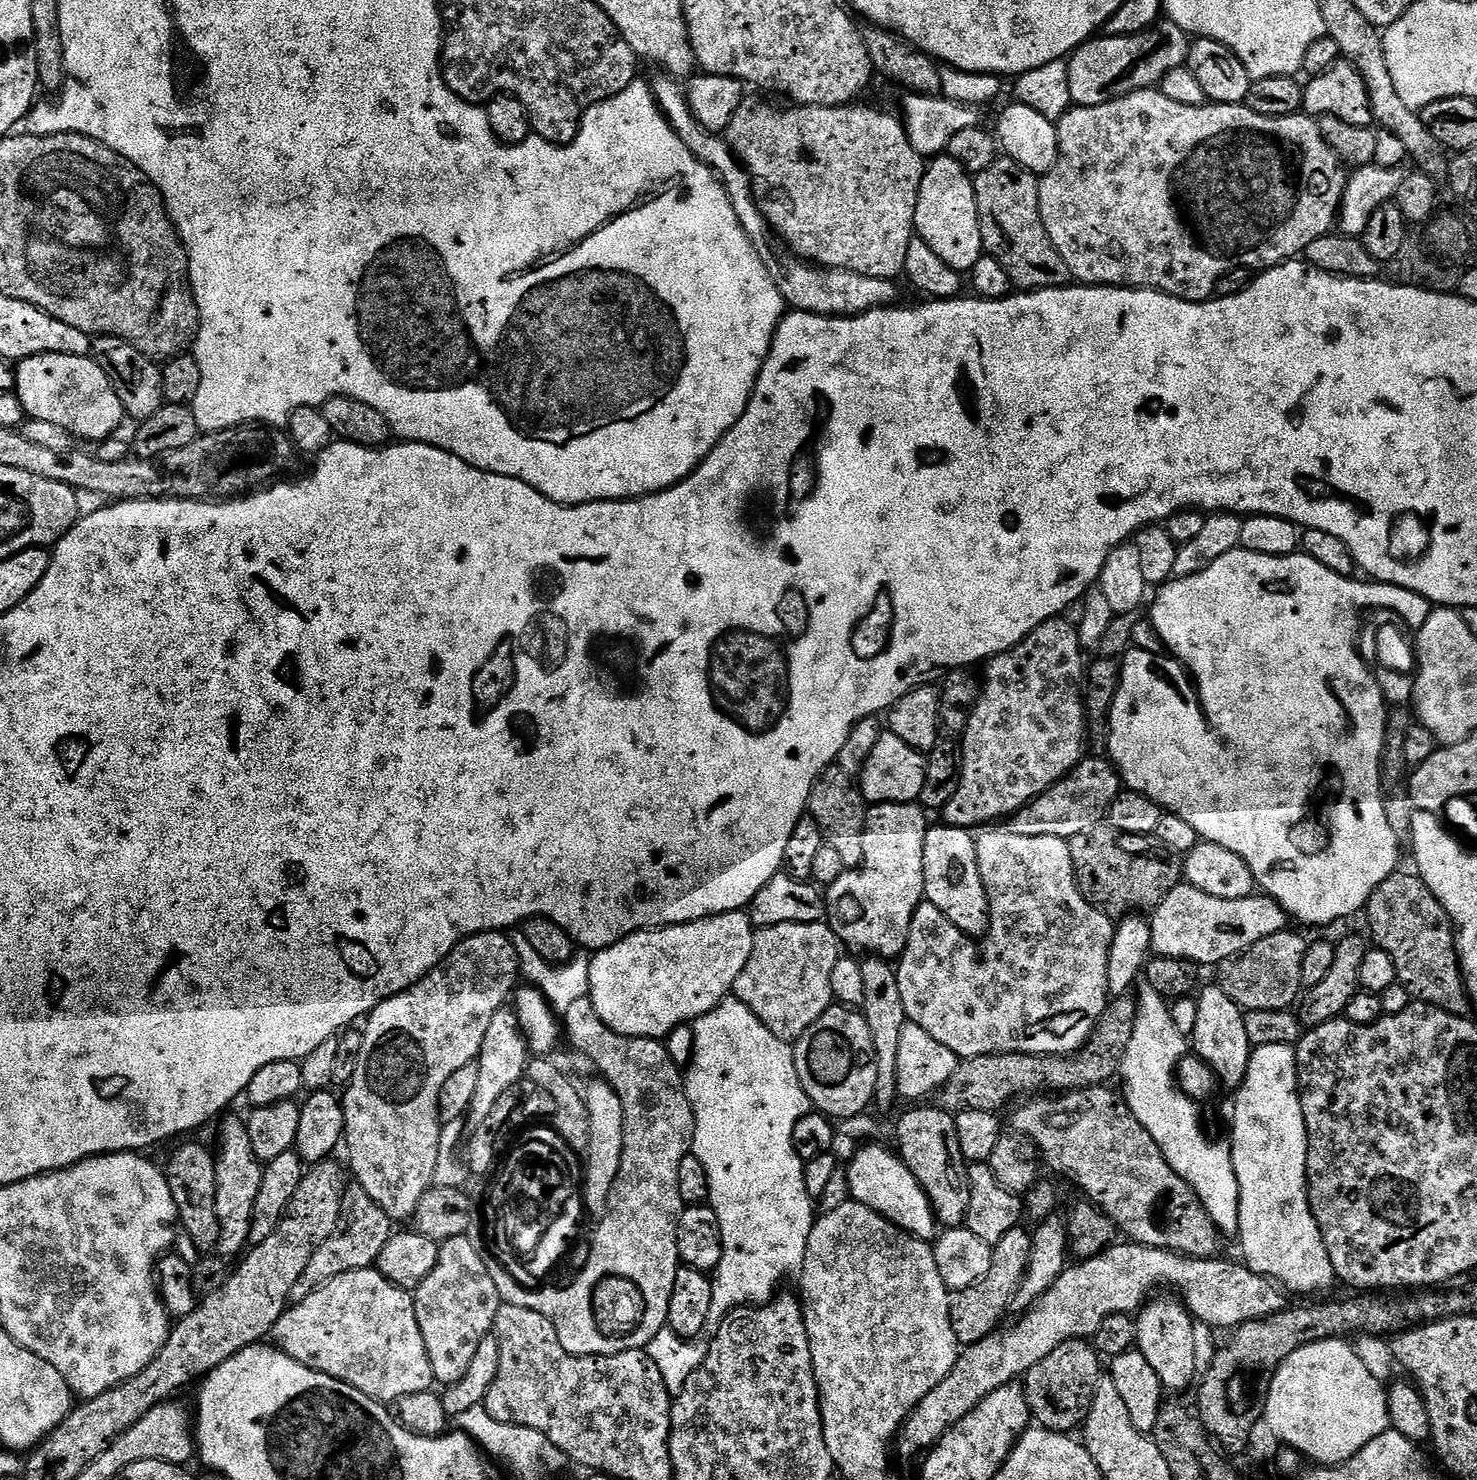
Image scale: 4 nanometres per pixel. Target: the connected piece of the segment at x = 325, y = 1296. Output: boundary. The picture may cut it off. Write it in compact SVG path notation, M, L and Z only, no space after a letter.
M375 1266L338 1274L338 1278L326 1282L326 1286L314 1290L314 1294L295 1301L282 1318L278 1318L271 1339L279 1351L300 1364L346 1382L385 1406L395 1405L398 1398L406 1398L408 1394L427 1392L434 1384L430 1354L426 1354L426 1342L422 1342L422 1330L418 1330L413 1293L391 1284Z

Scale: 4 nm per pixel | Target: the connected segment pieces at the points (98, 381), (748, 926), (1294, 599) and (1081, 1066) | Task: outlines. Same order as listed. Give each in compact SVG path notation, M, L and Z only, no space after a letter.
M66 354L31 356L19 361L15 365L15 370L14 391L20 397L20 404L24 407L25 413L33 420L54 422L54 426L62 426L74 434L80 434L84 424L109 424L110 427L116 428L126 420L125 413L121 411L118 402L118 394L114 394L106 374L96 365L95 360L88 356L67 356Z
M744 910L738 912L723 912L717 916L707 916L701 920L686 922L685 924L670 924L666 928L654 928L642 932L632 932L629 936L623 936L617 944L612 944L608 948L599 949L599 951L591 957L589 962L590 982L588 983L588 995L592 998L594 1010L598 1010L598 1018L602 1018L602 1022L606 1022L606 1026L610 1030L614 1030L623 1036L663 1041L678 1026L682 1026L683 1024L691 1025L699 1016L705 1016L710 1010L714 1010L724 1001L729 993L735 989L738 974L742 974L746 962L750 960L750 950L753 948L754 929L752 919L748 917L747 911Z
M1236 547L1215 558L1198 573L1175 577L1167 584L1159 585L1157 592L1160 593L1152 604L1152 628L1173 657L1159 656L1139 646L1129 648L1120 660L1120 681L1108 715L1107 755L1115 764L1121 781L1131 791L1141 792L1159 804L1165 812L1173 812L1178 818L1190 822L1201 841L1222 846L1242 858L1242 862L1250 866L1250 874L1254 874L1256 887L1263 895L1282 905L1295 923L1297 920L1300 924L1313 924L1316 928L1323 924L1336 924L1354 915L1359 908L1361 911L1371 898L1372 890L1397 871L1399 864L1396 863L1400 860L1402 848L1402 841L1390 830L1379 782L1380 758L1390 708L1375 680L1375 671L1364 663L1357 648L1358 629L1362 624L1360 612L1367 608L1385 608L1388 612L1404 616L1412 630L1418 630L1432 613L1433 605L1405 588L1364 580L1351 580L1312 556L1254 554Z
M1125 994L1117 996L1109 1003L1107 1010L1102 1014L1102 1018L1096 1023L1096 1028L1089 1034L1088 1041L1084 1043L1078 1051L1072 1053L1071 1056L1030 1056L1028 1054L998 1054L997 1056L979 1056L978 1058L970 1058L969 1060L961 1059L958 1070L954 1072L954 1078L950 1078L950 1082L946 1082L946 1086L942 1086L934 1097L935 1107L940 1108L943 1112L965 1112L966 1110L986 1110L987 1112L999 1113L1000 1108L1007 1109L1013 1102L1019 1101L1021 1098L1031 1097L1033 1094L1059 1094L1061 1092L1077 1092L1083 1088L1099 1088L1109 1083L1108 1079L1115 1077L1120 1070L1120 1063L1126 1054L1126 1046L1130 1046L1130 1034L1134 1034L1134 1018L1136 1012L1136 1002L1131 995Z

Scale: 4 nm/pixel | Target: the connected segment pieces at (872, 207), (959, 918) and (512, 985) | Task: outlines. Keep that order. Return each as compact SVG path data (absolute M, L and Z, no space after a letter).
M746 98L738 106L734 118L726 129L726 139L729 148L736 154L737 160L744 165L748 176L752 180L752 198L756 202L758 210L764 216L768 227L781 241L788 243L787 251L793 256L799 256L801 260L808 261L822 268L841 268L847 272L857 272L867 276L883 276L896 278L903 273L906 266L906 249L914 239L916 227L916 199L920 189L920 179L924 176L926 167L925 157L914 150L910 138L904 129L904 121L899 115L892 112L883 112L880 108L871 108L864 102L843 104L837 108L809 108L807 106L788 106L781 112L776 112L772 104L764 100L752 100Z
M933 823L924 839L924 894L927 903L938 906L951 924L966 936L983 937L988 930L988 895L982 882L976 853L976 836L967 828Z
M480 932L476 936L468 936L462 943L456 944L454 950L440 963L439 968L431 968L417 984L411 984L406 990L402 990L398 994L394 994L390 998L386 998L379 1006L369 1012L366 1017L368 1025L362 1028L364 1033L364 1041L362 1042L362 1050L358 1058L358 1066L354 1070L354 1078L343 1089L342 1103L344 1106L344 1139L343 1147L348 1147L348 1164L350 1176L356 1179L355 1183L365 1192L368 1197L373 1200L389 1219L393 1222L411 1221L412 1215L418 1210L418 1202L422 1198L422 1194L426 1194L428 1189L433 1187L432 1179L434 1178L434 1166L438 1166L438 1154L440 1153L440 1145L442 1137L442 1125L438 1114L439 1094L442 1086L449 1081L462 1066L475 1061L482 1050L483 1027L489 1016L498 1008L505 1007L504 1000L513 995L517 991L518 983L522 973L520 970L520 959L514 950L511 939L504 932Z

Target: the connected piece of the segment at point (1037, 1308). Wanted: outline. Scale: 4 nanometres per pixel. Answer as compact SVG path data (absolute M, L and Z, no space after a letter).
M1131 1242L1123 1243L1113 1243L1096 1256L1089 1256L1076 1262L1073 1268L1072 1265L1065 1267L1064 1273L1054 1282L1054 1286L1050 1286L1050 1290L1046 1290L1046 1294L1042 1294L1042 1298L1038 1298L1038 1302L1019 1317L1020 1321L1017 1324L1012 1324L1009 1328L1001 1327L986 1338L982 1338L982 1342L967 1345L956 1359L954 1370L950 1370L950 1374L946 1374L946 1378L942 1378L942 1382L938 1382L938 1386L934 1386L934 1390L930 1390L930 1394L926 1394L926 1398L908 1415L904 1427L900 1429L894 1441L895 1451L897 1448L904 1456L916 1456L922 1450L924 1452L932 1448L947 1431L966 1418L988 1395L1012 1381L1019 1381L1034 1366L1038 1366L1038 1362L1042 1362L1046 1354L1058 1350L1062 1342L1088 1340L1096 1335L1098 1326L1102 1326L1106 1318L1139 1313L1155 1293L1152 1292L1155 1288L1177 1288L1180 1291L1179 1299L1188 1309L1188 1313L1201 1325L1209 1324L1212 1328L1235 1330L1246 1322L1278 1314L1286 1307L1285 1293L1269 1277L1251 1272L1243 1262L1235 1264L1232 1260L1220 1260L1221 1258L1193 1260L1191 1256L1177 1256L1176 1253L1168 1252L1164 1248L1151 1248Z

